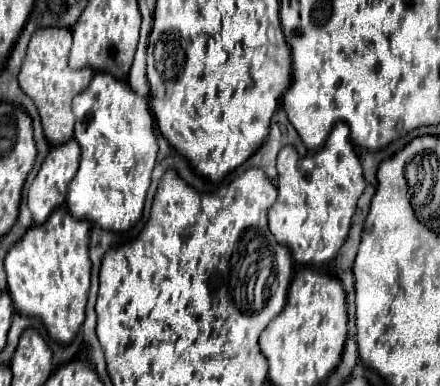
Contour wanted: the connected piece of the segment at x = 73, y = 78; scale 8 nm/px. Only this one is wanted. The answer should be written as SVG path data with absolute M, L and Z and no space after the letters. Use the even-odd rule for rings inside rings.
M40 28L34 32L30 44L28 44L28 54L22 62L18 82L20 88L26 96L30 96L38 108L42 128L46 132L46 138L50 144L62 144L72 138L74 132L74 114L72 114L72 98L90 84L94 70L84 68L84 70L70 70L68 66L68 52L72 46L72 32L68 28Z

